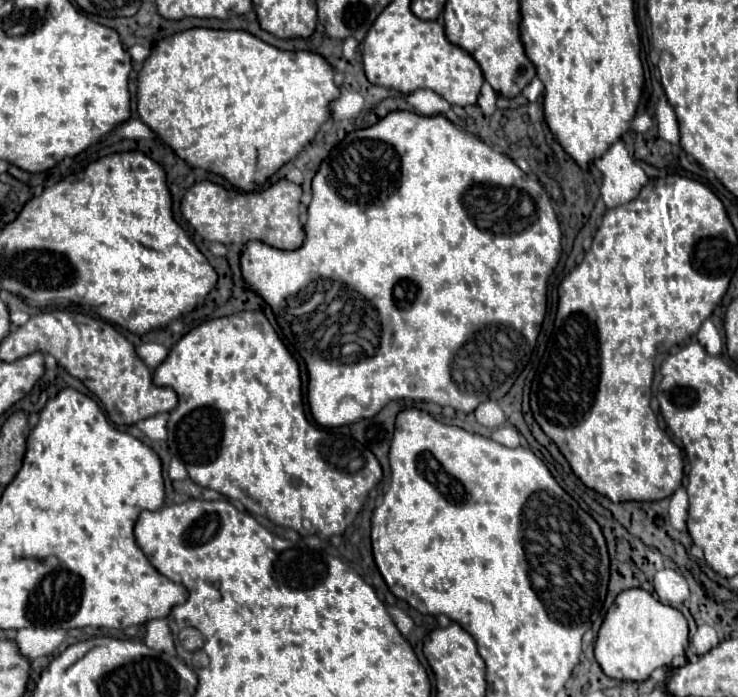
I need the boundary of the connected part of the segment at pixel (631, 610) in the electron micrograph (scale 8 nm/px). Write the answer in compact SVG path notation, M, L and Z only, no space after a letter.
M625 589L617 595L603 619L595 641L595 659L613 679L643 681L653 669L665 667L673 661L673 657L685 653L689 645L687 635L687 619L681 611L671 605L663 605L645 589Z

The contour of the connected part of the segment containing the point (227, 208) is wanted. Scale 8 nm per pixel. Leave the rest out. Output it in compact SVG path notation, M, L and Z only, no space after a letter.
M279 179L267 189L251 193L225 189L221 185L201 181L195 183L181 199L181 215L205 241L217 241L223 245L245 245L247 241L257 239L275 249L291 251L301 247L305 239L303 227L299 223L299 197L301 187L287 179Z

